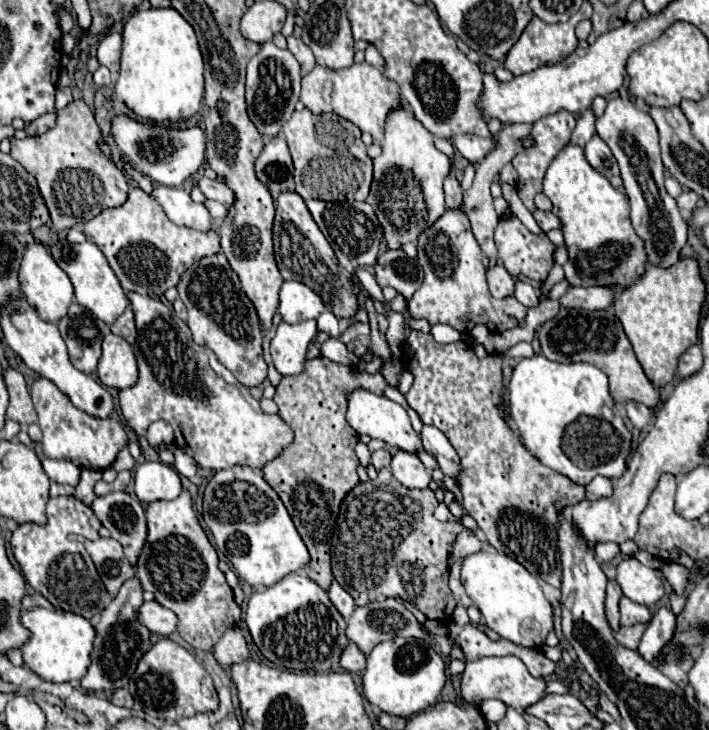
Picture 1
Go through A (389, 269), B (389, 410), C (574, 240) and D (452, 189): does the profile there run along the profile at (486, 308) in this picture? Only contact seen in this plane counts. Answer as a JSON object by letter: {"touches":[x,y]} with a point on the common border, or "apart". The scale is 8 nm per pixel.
{"A":{"touches":[423,278]},"B":"apart","C":"apart","D":{"touches":[453,210]}}

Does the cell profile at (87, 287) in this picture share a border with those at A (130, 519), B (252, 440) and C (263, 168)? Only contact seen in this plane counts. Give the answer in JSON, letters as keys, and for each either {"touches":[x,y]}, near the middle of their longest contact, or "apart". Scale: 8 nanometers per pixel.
{"A":"apart","B":{"touches":[127,299]},"C":"apart"}

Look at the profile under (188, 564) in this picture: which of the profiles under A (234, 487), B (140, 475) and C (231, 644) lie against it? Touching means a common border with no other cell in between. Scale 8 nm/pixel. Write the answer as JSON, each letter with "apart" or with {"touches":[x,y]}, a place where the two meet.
{"A":{"touches":[216,549]},"B":{"touches":[165,500]},"C":{"touches":[221,637]}}

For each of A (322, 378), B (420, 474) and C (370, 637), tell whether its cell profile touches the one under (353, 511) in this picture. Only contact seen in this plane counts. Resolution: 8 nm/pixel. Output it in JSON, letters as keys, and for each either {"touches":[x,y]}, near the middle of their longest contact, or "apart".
{"A":{"touches":[334,528]},"B":{"touches":[402,483]},"C":{"touches":[380,600]}}

